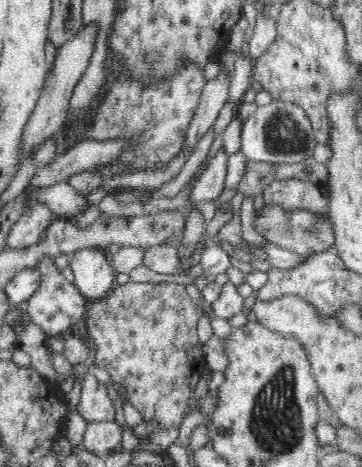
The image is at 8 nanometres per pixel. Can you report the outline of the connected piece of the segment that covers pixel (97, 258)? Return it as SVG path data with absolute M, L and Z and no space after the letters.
M83 248L71 253L69 265L74 273L73 284L87 300L97 301L109 295L116 274L109 256L100 248Z

